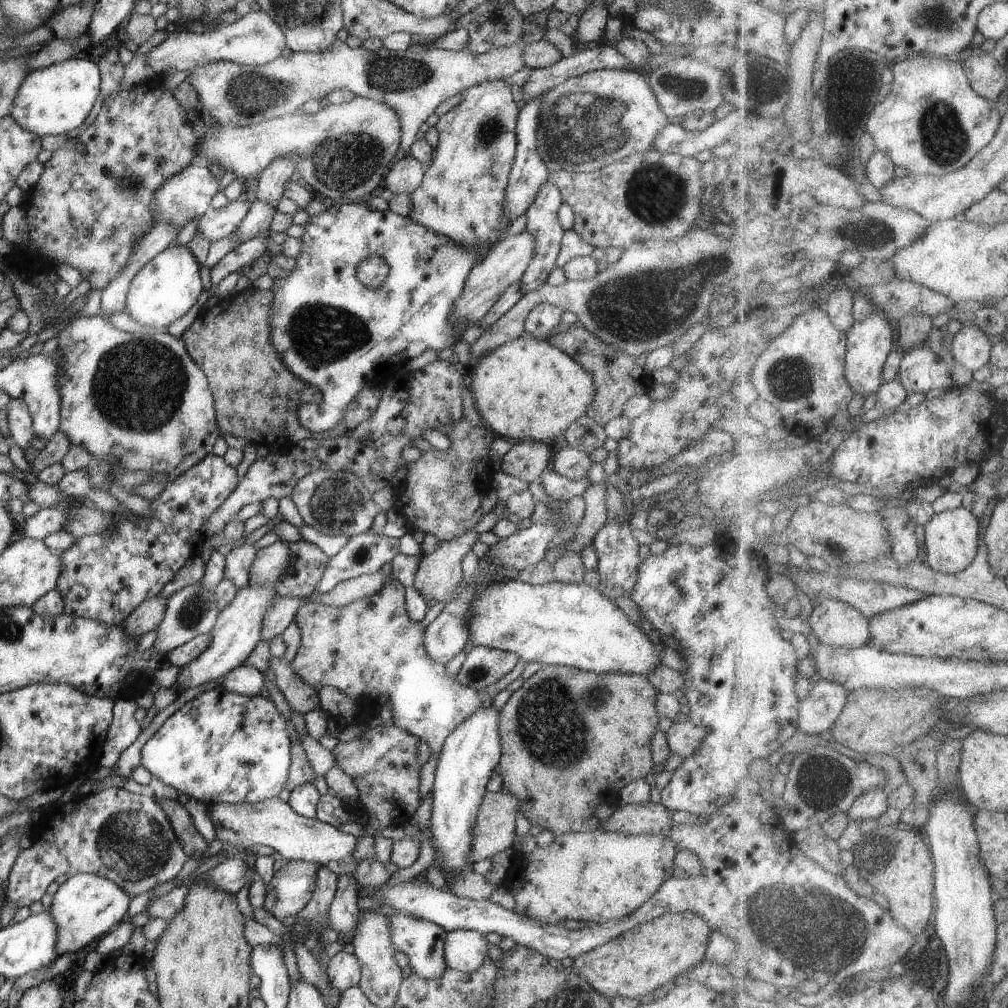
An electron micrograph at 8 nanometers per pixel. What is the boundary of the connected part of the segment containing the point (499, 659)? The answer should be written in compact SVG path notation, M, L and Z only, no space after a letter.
M476 646L467 653L466 660L456 678L462 686L470 686L474 690L484 690L488 686L504 678L521 659L513 653L499 649Z

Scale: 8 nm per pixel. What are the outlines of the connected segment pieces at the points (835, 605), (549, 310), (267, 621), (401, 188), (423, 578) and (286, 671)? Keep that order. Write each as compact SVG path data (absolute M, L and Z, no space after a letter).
M828 600L815 607L810 623L824 644L848 649L875 644L871 620L842 600Z
M549 303L535 305L524 320L524 330L536 339L550 338L563 327L562 313L563 311L558 306Z
M278 596L274 600L274 604L270 604L268 612L265 613L262 622L262 630L260 640L271 640L278 634L282 635L283 632L292 624L296 612L302 606L309 602L308 597L292 598Z
M406 155L402 160L395 161L384 174L382 187L394 195L410 195L422 184L425 170L416 158Z
M469 531L452 540L440 540L434 552L424 553L414 580L414 588L418 590L419 595L428 602L436 600L437 603L446 604L465 577L461 564L466 554L472 551L472 547L478 542L478 536L476 532Z
M274 658L268 660L269 668L274 672L275 684L288 702L292 712L306 714L312 710L320 709L318 691L312 686L306 686L298 674L294 674L290 662L286 658Z

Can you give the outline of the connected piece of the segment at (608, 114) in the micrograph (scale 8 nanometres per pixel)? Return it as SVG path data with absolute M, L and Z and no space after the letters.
M601 69L570 78L548 90L539 114L538 155L549 172L590 173L627 158L632 153L651 149L654 138L672 124L658 104L646 76L638 70Z

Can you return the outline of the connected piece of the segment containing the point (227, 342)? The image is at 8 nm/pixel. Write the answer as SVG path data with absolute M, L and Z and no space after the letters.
M253 286L242 294L230 294L218 300L213 308L202 310L180 336L190 358L206 374L220 437L230 434L281 453L287 453L303 439L342 437L347 432L343 421L322 433L311 432L298 422L298 404L316 400L304 396L310 384L292 376L270 344L272 300L271 289L258 290Z

